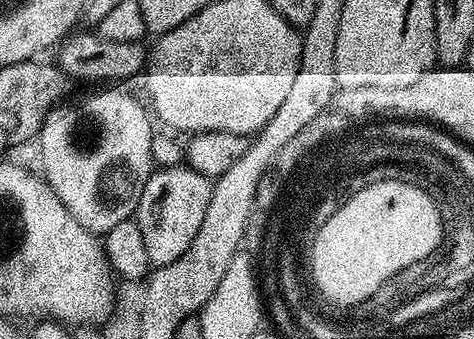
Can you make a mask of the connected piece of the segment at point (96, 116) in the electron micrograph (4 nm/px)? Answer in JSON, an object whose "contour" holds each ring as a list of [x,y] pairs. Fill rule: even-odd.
{"contour":[[[91,89],[88,95],[79,95],[72,103],[60,102],[48,111],[37,136],[39,155],[43,158],[43,178],[57,193],[65,209],[69,209],[85,229],[100,237],[113,229],[113,225],[121,225],[121,221],[138,212],[141,193],[153,170],[150,153],[152,116],[129,92],[119,90],[123,89]]]}

